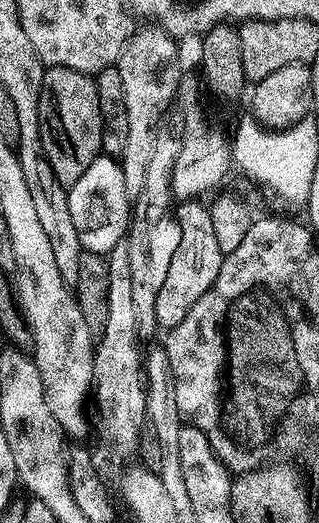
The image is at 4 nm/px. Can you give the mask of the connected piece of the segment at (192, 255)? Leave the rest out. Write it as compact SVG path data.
M182 200L177 203L178 214L176 221L180 226L180 244L176 247L176 252L172 255L171 263L168 267L168 276L165 277L164 284L161 285L160 292L156 297L156 320L163 331L169 332L192 308L196 302L213 284L220 268L224 255L220 252L220 244L216 244L216 235L212 232L212 216L205 205L201 206L198 200Z

